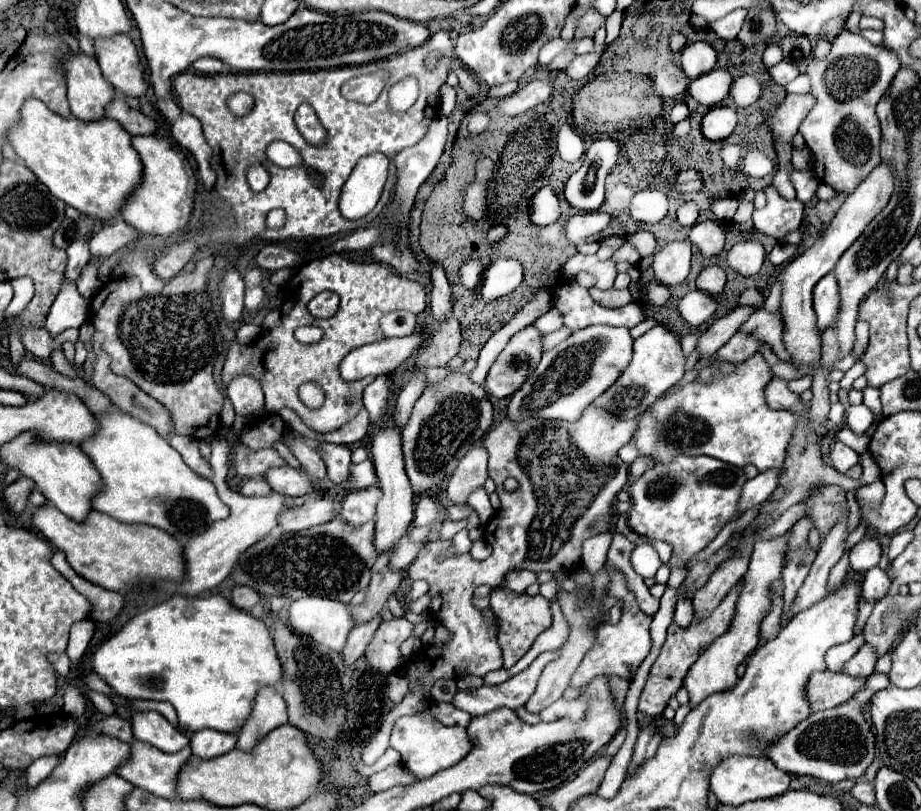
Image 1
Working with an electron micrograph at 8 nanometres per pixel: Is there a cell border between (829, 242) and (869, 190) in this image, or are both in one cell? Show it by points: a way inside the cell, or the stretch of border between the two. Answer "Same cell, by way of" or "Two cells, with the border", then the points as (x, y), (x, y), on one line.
Same cell, by way of (847, 219)

